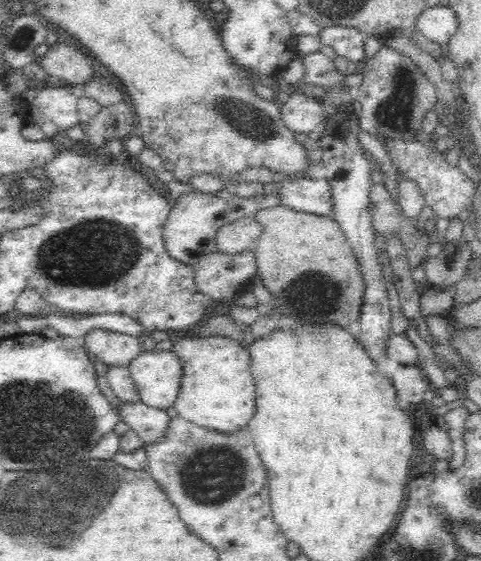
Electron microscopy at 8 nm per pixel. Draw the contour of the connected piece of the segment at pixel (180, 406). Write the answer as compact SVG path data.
M193 336L174 340L173 350L178 352L185 366L184 382L174 403L178 417L221 433L231 433L248 426L256 412L256 388L244 339Z

